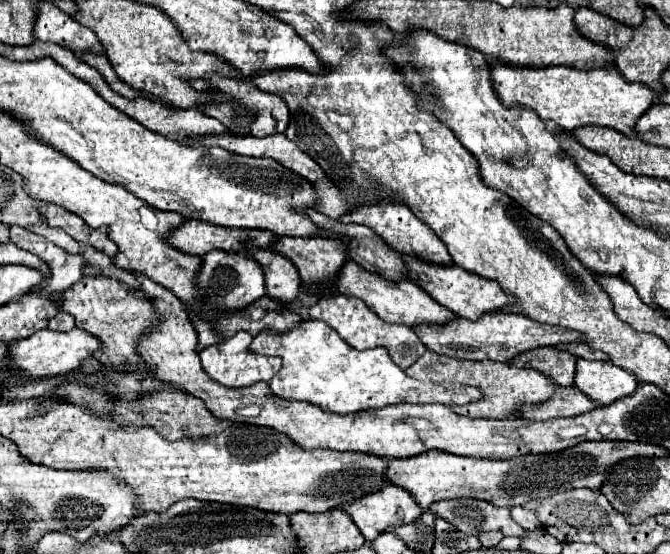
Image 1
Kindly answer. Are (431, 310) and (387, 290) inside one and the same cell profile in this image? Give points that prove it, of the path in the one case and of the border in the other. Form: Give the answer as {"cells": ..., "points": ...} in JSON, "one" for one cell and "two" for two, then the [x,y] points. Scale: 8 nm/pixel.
{"cells":"one","points":[[399,307]]}

